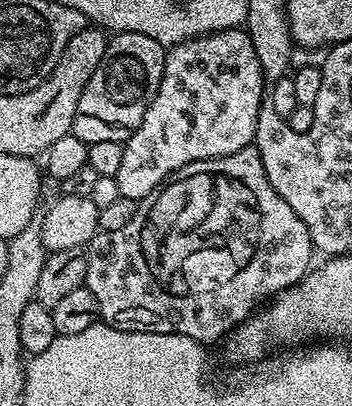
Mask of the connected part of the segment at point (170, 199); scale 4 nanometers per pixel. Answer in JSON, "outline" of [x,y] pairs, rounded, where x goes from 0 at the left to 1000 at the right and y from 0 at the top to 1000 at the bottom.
{"outline":[[[722,357],[696,367],[673,367],[673,377],[651,377],[639,387],[605,387],[582,397],[548,397],[514,416],[503,416],[466,451],[446,456],[435,475],[392,493],[395,512],[378,525],[378,544],[355,554],[355,564],[284,569],[261,584],[241,616],[247,623],[247,695],[241,704],[264,732],[276,732],[281,781],[295,796],[347,815],[420,815],[423,820],[480,820],[483,825],[523,825],[548,830],[548,840],[580,850],[602,850],[622,833],[653,828],[679,798],[710,786],[739,751],[793,727],[813,707],[852,697],[889,655],[884,628],[898,626],[895,606],[884,599],[878,564],[866,564],[866,544],[832,525],[832,515],[764,456],[764,436],[753,436],[753,406],[741,406],[741,387]]]}

